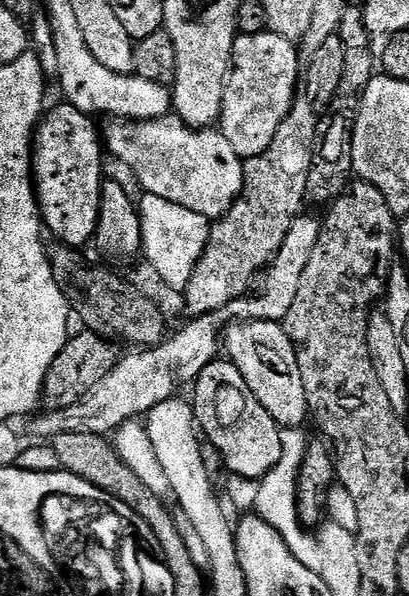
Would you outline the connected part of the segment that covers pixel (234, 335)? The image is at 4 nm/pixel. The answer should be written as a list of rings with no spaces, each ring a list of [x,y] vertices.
[[[261,320],[229,323],[222,336],[222,348],[227,359],[238,366],[242,378],[246,378],[246,386],[250,386],[254,398],[262,402],[262,410],[266,410],[276,424],[281,428],[299,428],[305,423],[304,419],[309,419],[306,386],[302,386],[296,347],[290,342],[283,323]]]

